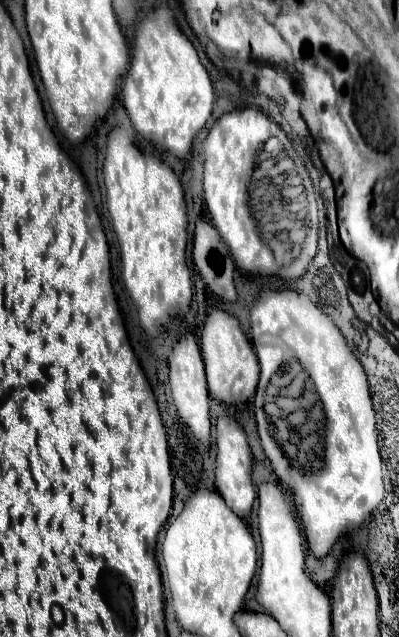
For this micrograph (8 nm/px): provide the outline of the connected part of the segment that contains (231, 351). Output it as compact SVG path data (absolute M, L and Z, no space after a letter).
M214 308L204 320L204 328L200 334L200 350L204 356L208 390L212 398L222 400L224 404L242 404L254 396L260 378L260 366L254 348L236 316L228 314L222 308Z

